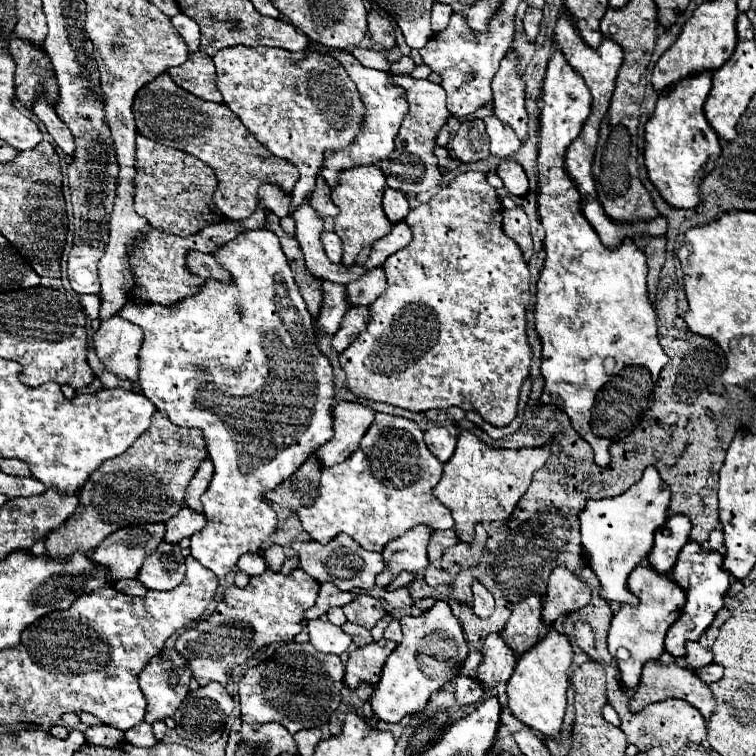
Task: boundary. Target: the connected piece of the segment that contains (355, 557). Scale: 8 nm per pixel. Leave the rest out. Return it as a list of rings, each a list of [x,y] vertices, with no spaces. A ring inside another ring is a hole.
[[[339,534],[329,544],[319,544],[319,542],[291,542],[289,546],[297,552],[297,556],[301,560],[301,568],[311,578],[315,578],[321,584],[323,582],[331,582],[331,584],[335,584],[343,592],[351,592],[355,588],[361,588],[361,590],[373,588],[375,586],[375,576],[379,572],[383,572],[383,568],[385,568],[383,556],[379,552],[363,550],[347,534]]]

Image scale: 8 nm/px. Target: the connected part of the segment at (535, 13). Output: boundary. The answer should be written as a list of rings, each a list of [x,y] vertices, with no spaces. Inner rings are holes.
[[[527,8],[525,16],[523,16],[523,28],[525,28],[525,34],[529,36],[529,40],[535,40],[537,32],[539,32],[539,22],[541,22],[541,10]]]

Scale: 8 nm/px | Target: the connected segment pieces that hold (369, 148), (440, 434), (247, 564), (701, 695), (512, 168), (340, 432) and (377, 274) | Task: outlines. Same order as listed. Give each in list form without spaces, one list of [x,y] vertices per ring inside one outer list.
[[[323,50],[337,58],[337,62],[347,70],[349,78],[353,78],[357,92],[361,94],[361,100],[365,100],[365,126],[361,126],[361,134],[357,134],[355,142],[351,142],[345,150],[337,150],[337,154],[331,154],[331,178],[325,182],[333,188],[339,182],[339,172],[347,170],[349,166],[361,166],[361,164],[377,164],[389,158],[389,154],[395,150],[395,136],[399,132],[401,120],[405,118],[409,104],[405,100],[405,90],[401,86],[391,84],[391,74],[389,72],[379,72],[373,68],[361,66],[349,50]]]
[[[433,426],[433,428],[429,428],[427,432],[425,432],[425,444],[427,444],[427,448],[433,452],[433,456],[439,460],[439,462],[447,462],[451,456],[453,456],[453,452],[455,452],[455,442],[457,442],[457,438],[455,436],[451,436],[449,434],[449,430],[447,428],[443,428],[443,426]]]
[[[257,552],[257,554],[245,554],[245,556],[239,558],[239,570],[247,572],[249,576],[257,576],[257,574],[261,574],[261,572],[267,570],[267,562],[265,562],[265,558],[263,558],[261,552]]]
[[[651,660],[651,662],[647,662],[643,666],[641,682],[635,688],[635,696],[633,696],[633,702],[631,702],[631,712],[641,710],[647,704],[653,704],[653,702],[659,702],[659,700],[667,700],[667,698],[679,698],[679,700],[685,700],[685,702],[693,704],[701,712],[701,716],[705,718],[705,726],[709,724],[709,714],[713,714],[713,710],[715,710],[715,702],[713,702],[713,694],[711,694],[709,686],[705,682],[701,682],[699,676],[693,670],[681,668],[675,662],[659,664],[659,662]]]
[[[501,160],[497,166],[497,176],[505,182],[505,188],[513,196],[525,196],[527,194],[527,190],[529,190],[527,176],[525,176],[521,164],[517,164],[515,160]]]
[[[337,402],[333,408],[333,438],[325,442],[313,456],[323,468],[331,468],[347,460],[359,446],[363,434],[371,426],[375,412],[357,402]]]
[[[373,268],[369,272],[365,272],[359,280],[347,284],[347,294],[345,298],[349,298],[349,306],[357,308],[357,306],[369,306],[375,302],[375,298],[385,290],[385,274],[379,268]]]

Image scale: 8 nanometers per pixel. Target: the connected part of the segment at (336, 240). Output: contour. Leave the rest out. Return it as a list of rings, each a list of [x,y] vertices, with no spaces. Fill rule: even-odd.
[[[323,232],[321,234],[321,242],[323,242],[327,258],[331,262],[339,264],[341,262],[341,238],[335,232]]]

